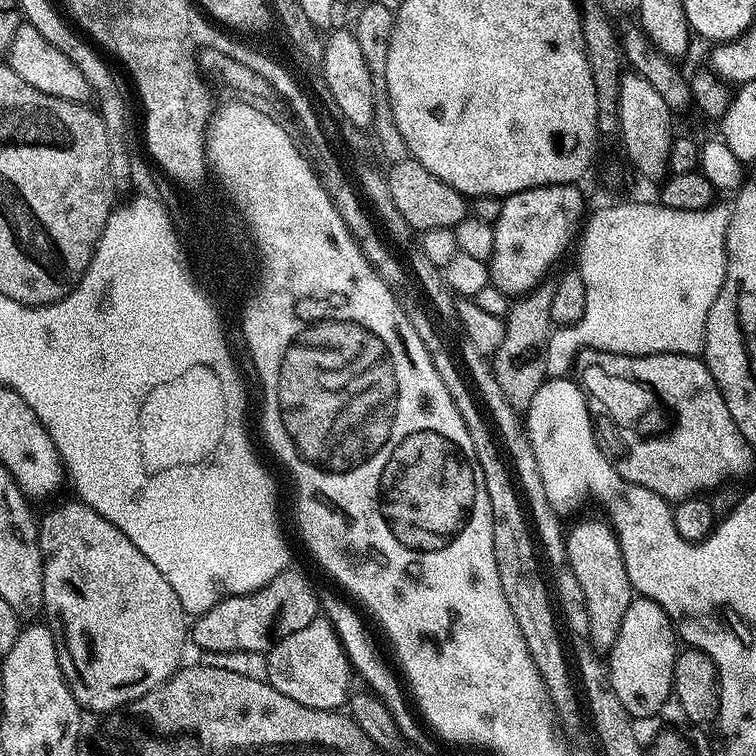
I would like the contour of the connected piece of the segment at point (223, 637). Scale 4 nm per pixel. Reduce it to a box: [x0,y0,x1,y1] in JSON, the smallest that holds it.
[190,570,322,653]

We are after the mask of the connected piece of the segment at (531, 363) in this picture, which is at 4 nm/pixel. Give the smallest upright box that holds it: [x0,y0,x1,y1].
[490,278,556,410]

